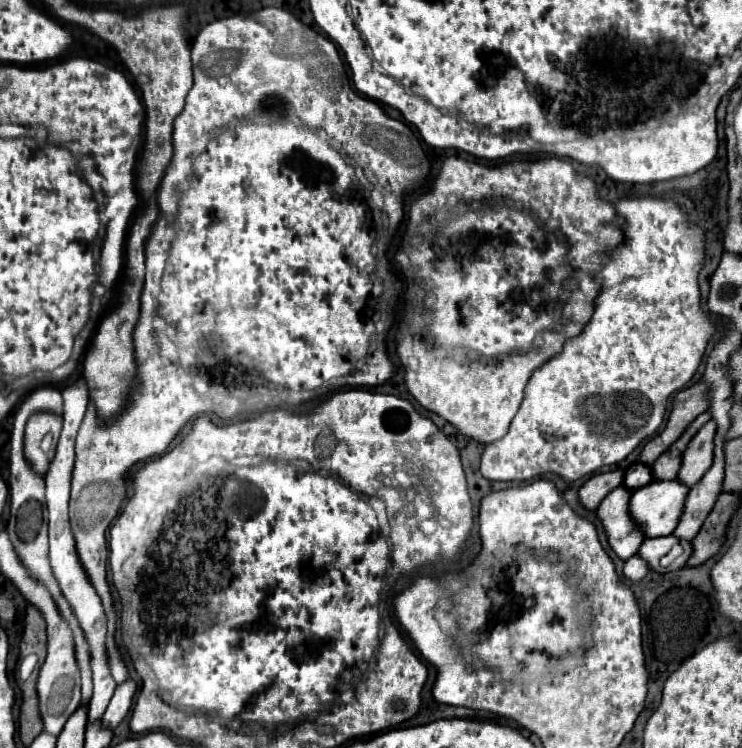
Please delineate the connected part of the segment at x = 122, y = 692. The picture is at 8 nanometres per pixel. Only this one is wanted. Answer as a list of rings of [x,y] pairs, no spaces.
[[[126,680],[124,684],[120,684],[102,716],[102,724],[104,728],[110,728],[114,730],[122,720],[124,716],[128,714],[130,706],[132,706],[132,698],[134,698],[134,692],[136,692],[136,682],[132,680]]]

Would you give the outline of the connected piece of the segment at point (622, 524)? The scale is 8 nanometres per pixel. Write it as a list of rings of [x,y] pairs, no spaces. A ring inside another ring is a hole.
[[[618,486],[602,500],[596,510],[596,516],[606,532],[608,544],[620,560],[628,560],[630,556],[634,556],[644,542],[642,536],[638,536],[638,528],[630,524],[630,516],[626,516],[626,500],[630,500],[630,490]]]

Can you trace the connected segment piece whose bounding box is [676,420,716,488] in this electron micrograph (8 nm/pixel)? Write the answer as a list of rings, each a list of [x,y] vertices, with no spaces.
[[[710,420],[706,422],[698,432],[696,436],[690,440],[688,448],[684,450],[682,454],[682,466],[678,470],[678,476],[676,480],[682,482],[684,486],[694,486],[700,478],[702,478],[702,472],[706,472],[706,468],[710,466],[710,460],[712,460],[712,438],[714,438],[714,428],[716,424]]]

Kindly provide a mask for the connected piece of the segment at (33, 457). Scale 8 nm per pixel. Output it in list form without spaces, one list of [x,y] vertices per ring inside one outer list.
[[[36,414],[26,424],[24,456],[38,476],[46,476],[56,454],[56,444],[62,430],[62,418],[56,414]]]

